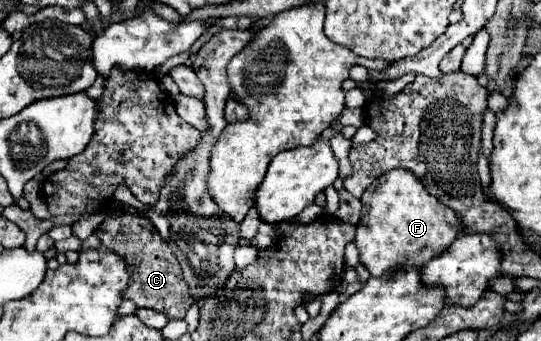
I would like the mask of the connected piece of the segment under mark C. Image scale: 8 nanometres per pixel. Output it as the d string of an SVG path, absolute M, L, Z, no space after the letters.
M122 214L118 218L106 218L94 230L94 234L108 250L120 254L120 258L124 258L128 266L128 272L132 272L132 282L128 282L124 298L132 300L138 308L162 312L164 316L168 316L168 320L182 320L186 316L188 308L194 304L194 296L190 294L188 282L182 276L176 256L172 254L172 250L168 250L168 244L164 242L164 238L160 238L152 222L136 214Z

